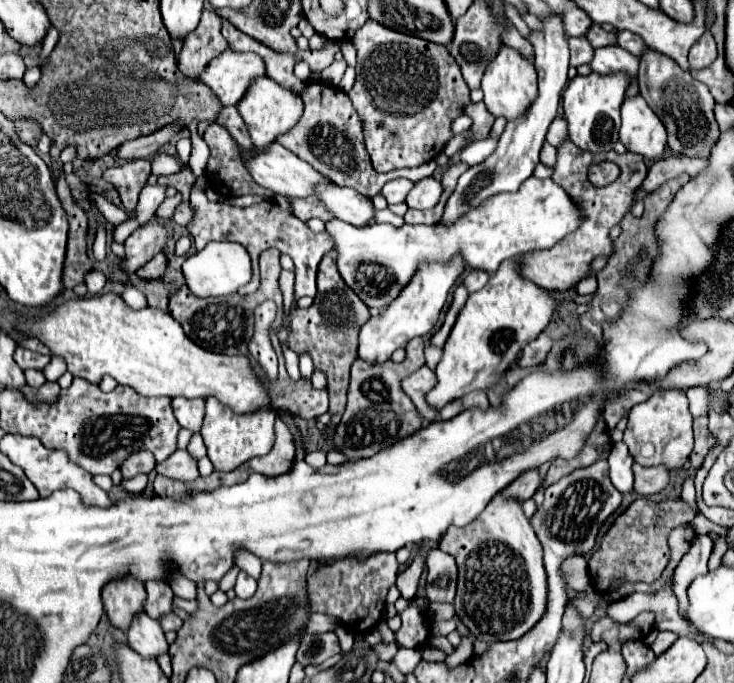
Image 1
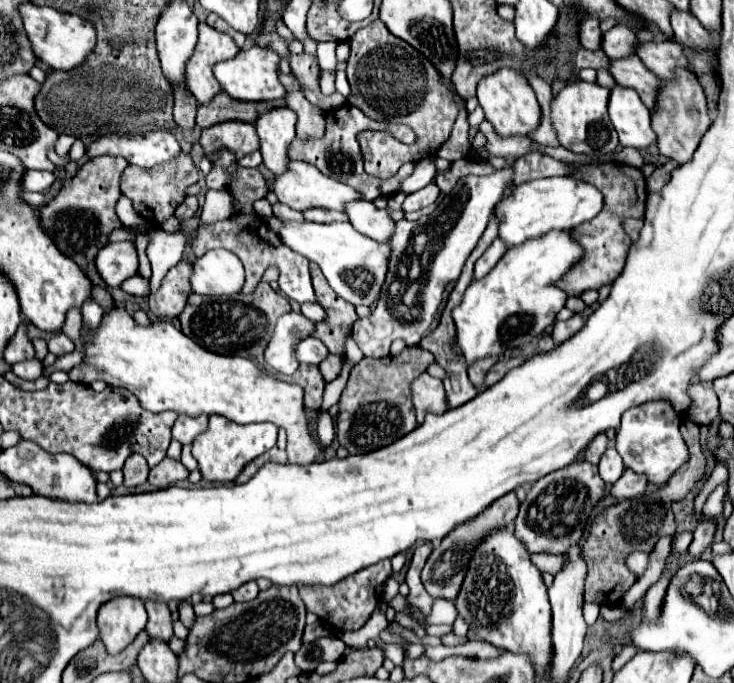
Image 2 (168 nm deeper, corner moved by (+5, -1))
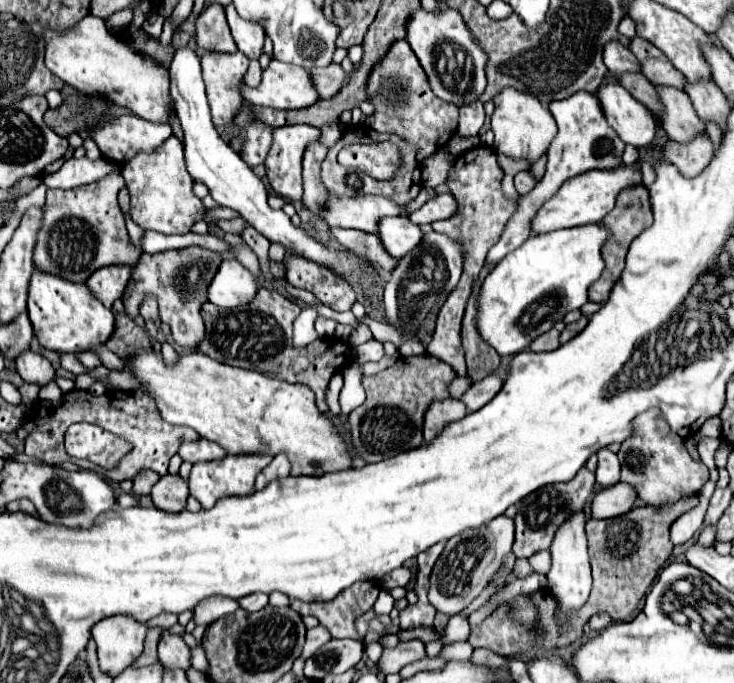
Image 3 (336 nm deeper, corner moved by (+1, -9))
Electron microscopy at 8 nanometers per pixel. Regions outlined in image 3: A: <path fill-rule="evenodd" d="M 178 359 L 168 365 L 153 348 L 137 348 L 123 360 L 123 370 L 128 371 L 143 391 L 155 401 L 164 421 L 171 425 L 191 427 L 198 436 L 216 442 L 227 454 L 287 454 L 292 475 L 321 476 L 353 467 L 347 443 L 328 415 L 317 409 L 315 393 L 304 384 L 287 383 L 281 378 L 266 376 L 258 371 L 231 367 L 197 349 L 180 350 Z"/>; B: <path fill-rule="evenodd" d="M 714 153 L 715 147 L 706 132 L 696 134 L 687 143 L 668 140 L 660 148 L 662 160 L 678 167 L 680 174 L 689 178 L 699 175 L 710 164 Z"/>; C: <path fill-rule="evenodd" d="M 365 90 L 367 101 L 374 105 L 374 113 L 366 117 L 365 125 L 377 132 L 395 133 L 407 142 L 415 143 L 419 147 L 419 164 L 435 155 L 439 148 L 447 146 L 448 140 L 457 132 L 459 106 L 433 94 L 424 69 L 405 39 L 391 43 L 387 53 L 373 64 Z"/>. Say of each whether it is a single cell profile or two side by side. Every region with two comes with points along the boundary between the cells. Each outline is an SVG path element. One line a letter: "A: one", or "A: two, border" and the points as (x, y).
A: one
B: one
C: one

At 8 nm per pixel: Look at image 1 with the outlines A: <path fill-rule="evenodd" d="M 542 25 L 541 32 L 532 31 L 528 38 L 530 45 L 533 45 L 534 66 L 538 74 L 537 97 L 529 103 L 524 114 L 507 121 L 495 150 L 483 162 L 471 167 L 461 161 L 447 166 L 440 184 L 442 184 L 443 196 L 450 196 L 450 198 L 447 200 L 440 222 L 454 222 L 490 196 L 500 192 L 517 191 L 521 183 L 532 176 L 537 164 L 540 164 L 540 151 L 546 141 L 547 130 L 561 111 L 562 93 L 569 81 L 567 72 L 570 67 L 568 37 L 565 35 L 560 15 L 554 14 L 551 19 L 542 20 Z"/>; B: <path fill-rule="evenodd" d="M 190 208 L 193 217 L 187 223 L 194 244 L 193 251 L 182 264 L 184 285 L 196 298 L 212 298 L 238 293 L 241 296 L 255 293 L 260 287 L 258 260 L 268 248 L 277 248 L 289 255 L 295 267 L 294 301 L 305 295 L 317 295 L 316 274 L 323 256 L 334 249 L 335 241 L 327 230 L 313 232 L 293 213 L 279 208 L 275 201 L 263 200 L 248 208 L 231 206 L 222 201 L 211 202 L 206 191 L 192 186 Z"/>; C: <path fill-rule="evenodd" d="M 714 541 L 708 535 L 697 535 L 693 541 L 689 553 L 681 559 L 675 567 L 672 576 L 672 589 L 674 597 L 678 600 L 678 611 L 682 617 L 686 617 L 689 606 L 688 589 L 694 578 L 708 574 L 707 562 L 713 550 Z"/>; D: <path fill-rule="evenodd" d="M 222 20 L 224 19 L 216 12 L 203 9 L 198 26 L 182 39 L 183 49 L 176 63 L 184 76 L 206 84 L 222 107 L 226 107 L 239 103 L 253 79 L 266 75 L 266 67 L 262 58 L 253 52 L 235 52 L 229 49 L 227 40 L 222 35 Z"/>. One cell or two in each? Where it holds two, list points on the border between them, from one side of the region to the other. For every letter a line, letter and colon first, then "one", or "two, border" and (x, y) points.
A: two, border (470, 167), (457, 179), (450, 196)
B: two, border (193, 250), (200, 249), (211, 240), (240, 243), (250, 259), (251, 276), (238, 292)
C: one
D: two, border (227, 47), (201, 70), (200, 80)

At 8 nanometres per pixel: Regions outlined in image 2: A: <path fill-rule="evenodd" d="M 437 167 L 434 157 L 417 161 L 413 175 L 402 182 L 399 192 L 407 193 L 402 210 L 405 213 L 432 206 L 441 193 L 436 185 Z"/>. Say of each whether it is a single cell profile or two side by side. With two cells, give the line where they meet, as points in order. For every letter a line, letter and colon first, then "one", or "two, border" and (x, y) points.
A: two, border (435, 181), (429, 182), (407, 194)

